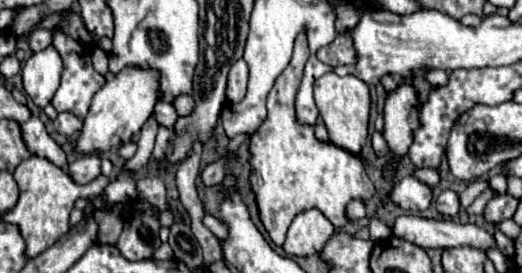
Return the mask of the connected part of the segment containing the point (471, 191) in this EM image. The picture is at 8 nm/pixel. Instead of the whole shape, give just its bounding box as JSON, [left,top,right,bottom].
[460,181,488,209]

